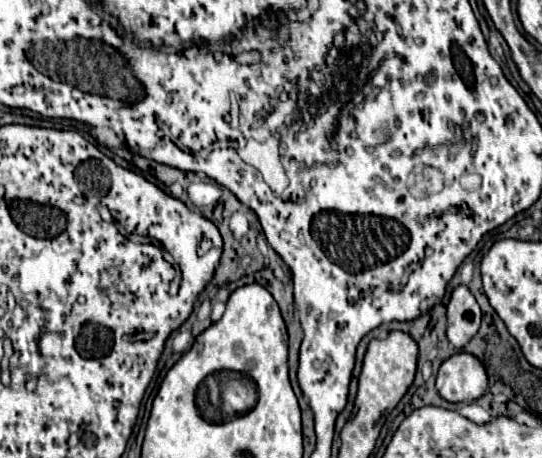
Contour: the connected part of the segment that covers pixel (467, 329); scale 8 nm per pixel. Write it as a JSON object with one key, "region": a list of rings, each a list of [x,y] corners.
{"region":[[[459,284],[447,304],[447,338],[455,348],[463,348],[481,324],[481,308],[467,286]]]}

